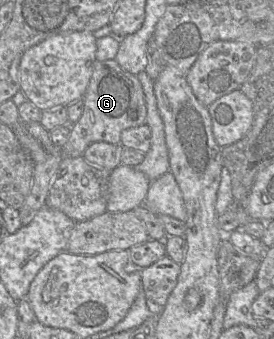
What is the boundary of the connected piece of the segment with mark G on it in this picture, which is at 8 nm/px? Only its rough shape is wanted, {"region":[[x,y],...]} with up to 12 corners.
{"region":[[96,61],[64,157],[146,124],[138,77]]}

